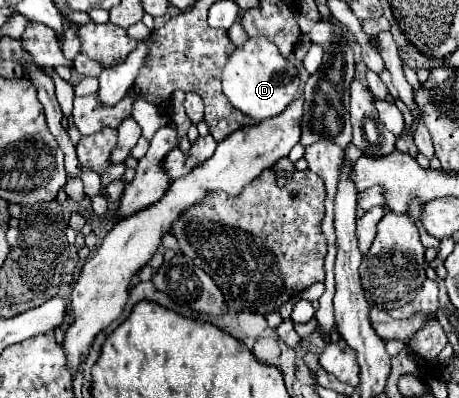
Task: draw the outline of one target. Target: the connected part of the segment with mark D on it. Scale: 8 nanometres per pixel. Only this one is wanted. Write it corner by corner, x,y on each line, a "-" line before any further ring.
263,37
249,39
243,47
237,47
225,65
221,79
223,93
229,99
229,103
257,121
279,115
295,99
301,83
295,65
283,59
277,47

